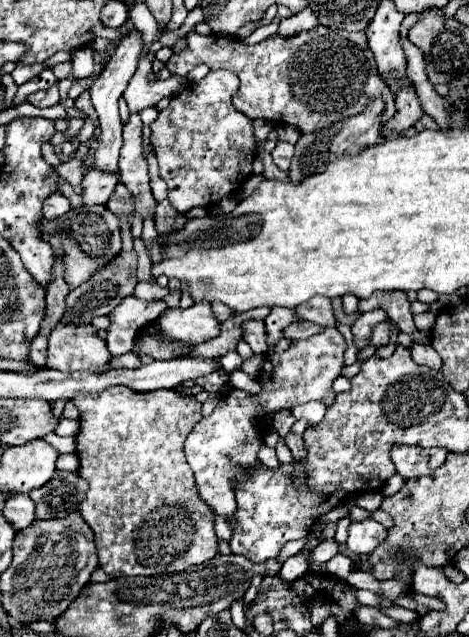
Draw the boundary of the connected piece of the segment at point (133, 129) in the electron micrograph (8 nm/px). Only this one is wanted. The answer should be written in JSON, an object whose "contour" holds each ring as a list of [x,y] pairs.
{"contour":[[[133,113],[123,127],[119,175],[121,175],[121,183],[127,185],[131,195],[137,197],[135,211],[139,211],[143,217],[147,217],[147,213],[153,213],[157,201],[153,199],[153,193],[149,187],[147,159],[143,155],[143,145],[141,145],[141,127],[143,127],[143,123],[137,113]]]}

